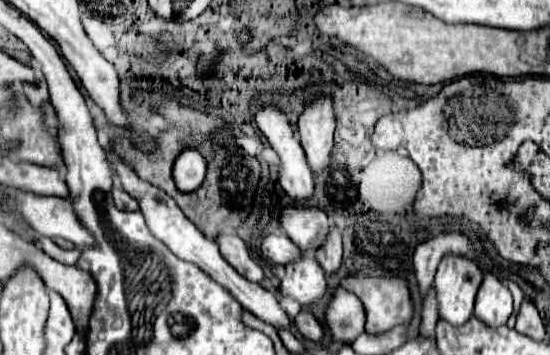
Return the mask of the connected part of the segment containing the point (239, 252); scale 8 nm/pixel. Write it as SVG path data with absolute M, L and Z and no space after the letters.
M223 234L215 240L223 252L223 258L247 280L261 282L265 278L261 266L251 258L247 244L237 234Z

